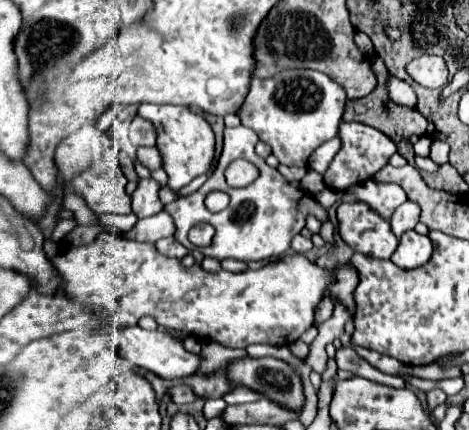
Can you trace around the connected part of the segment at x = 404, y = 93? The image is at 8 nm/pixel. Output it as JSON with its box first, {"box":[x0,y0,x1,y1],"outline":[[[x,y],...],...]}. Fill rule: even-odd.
{"box":[386,77,416,107],"outline":[[[388,77],[386,89],[388,89],[390,101],[394,101],[396,105],[416,107],[416,93],[414,93],[414,89],[406,81],[402,81],[398,77]]]}

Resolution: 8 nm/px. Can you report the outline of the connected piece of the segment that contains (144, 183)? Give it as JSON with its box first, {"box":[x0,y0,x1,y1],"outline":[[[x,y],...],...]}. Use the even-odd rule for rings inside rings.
{"box":[132,179,162,219],"outline":[[[140,179],[138,189],[132,195],[132,211],[136,213],[138,219],[152,217],[162,211],[162,203],[158,199],[158,189],[160,185],[154,179]]]}

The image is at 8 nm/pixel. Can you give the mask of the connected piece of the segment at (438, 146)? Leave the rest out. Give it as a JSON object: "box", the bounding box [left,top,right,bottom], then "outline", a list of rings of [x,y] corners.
{"box":[430,141,448,165],"outline":[[[432,141],[432,151],[430,151],[430,159],[438,165],[448,161],[448,145],[444,141]]]}

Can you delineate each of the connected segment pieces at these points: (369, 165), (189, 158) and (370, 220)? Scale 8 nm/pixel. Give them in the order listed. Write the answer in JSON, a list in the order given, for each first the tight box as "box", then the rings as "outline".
[{"box":[324,123,396,191],"outline":[[[342,123],[338,137],[342,141],[342,147],[334,155],[330,167],[324,173],[326,187],[334,189],[334,191],[346,191],[354,183],[372,179],[386,165],[388,157],[396,151],[396,145],[388,135],[384,135],[382,131],[378,131],[370,125],[364,125],[364,123]]]},{"box":[138,103,216,189],"outline":[[[142,103],[138,107],[138,115],[144,119],[150,119],[156,123],[158,129],[158,151],[162,155],[162,167],[168,173],[168,185],[172,189],[180,189],[188,185],[194,177],[204,175],[210,171],[214,163],[214,147],[216,137],[212,131],[212,125],[198,113],[190,111],[182,105],[154,105],[154,103]]]},{"box":[338,201,398,259],"outline":[[[344,201],[338,207],[338,231],[346,245],[374,259],[390,259],[398,239],[390,223],[362,201]]]}]

